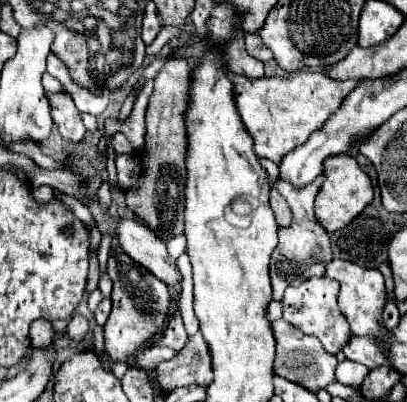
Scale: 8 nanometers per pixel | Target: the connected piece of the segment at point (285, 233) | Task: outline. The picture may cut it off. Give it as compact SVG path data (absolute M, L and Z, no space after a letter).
M320 175L316 181L302 189L294 189L290 183L278 181L276 189L278 193L288 201L292 209L292 223L286 229L278 229L278 247L272 253L270 259L270 279L272 279L272 297L276 301L282 299L282 293L288 285L296 285L304 279L310 277L320 277L324 275L324 265L332 259L332 249L330 249L330 239L328 233L314 221L314 197L322 185L324 177Z

